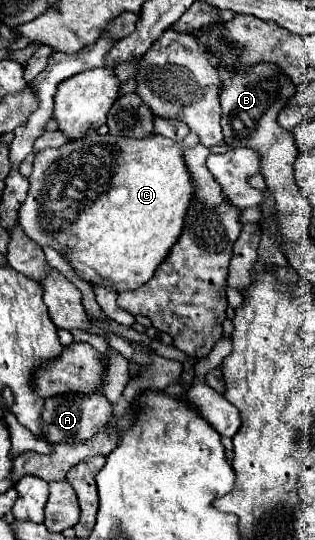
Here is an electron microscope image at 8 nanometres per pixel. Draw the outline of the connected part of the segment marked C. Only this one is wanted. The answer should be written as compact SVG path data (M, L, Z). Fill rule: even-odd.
M92 134L92 136L84 136L76 142L66 142L60 148L46 148L36 152L34 156L34 170L28 176L30 180L30 190L28 190L28 198L24 200L24 204L20 206L18 212L18 224L20 228L26 232L26 236L30 240L34 240L38 246L50 246L58 252L68 250L68 262L72 264L72 268L76 270L76 274L80 274L82 280L86 280L88 284L96 286L106 286L108 290L114 292L122 292L122 290L136 290L140 286L144 286L154 270L158 268L158 264L168 256L168 250L176 244L182 226L184 226L184 214L186 214L186 206L190 204L190 198L194 194L194 184L190 182L190 174L186 170L186 164L182 162L182 148L176 142L170 142L170 138L162 138L162 136L148 136L142 140L136 138L118 138L112 134L100 136L100 134Z

